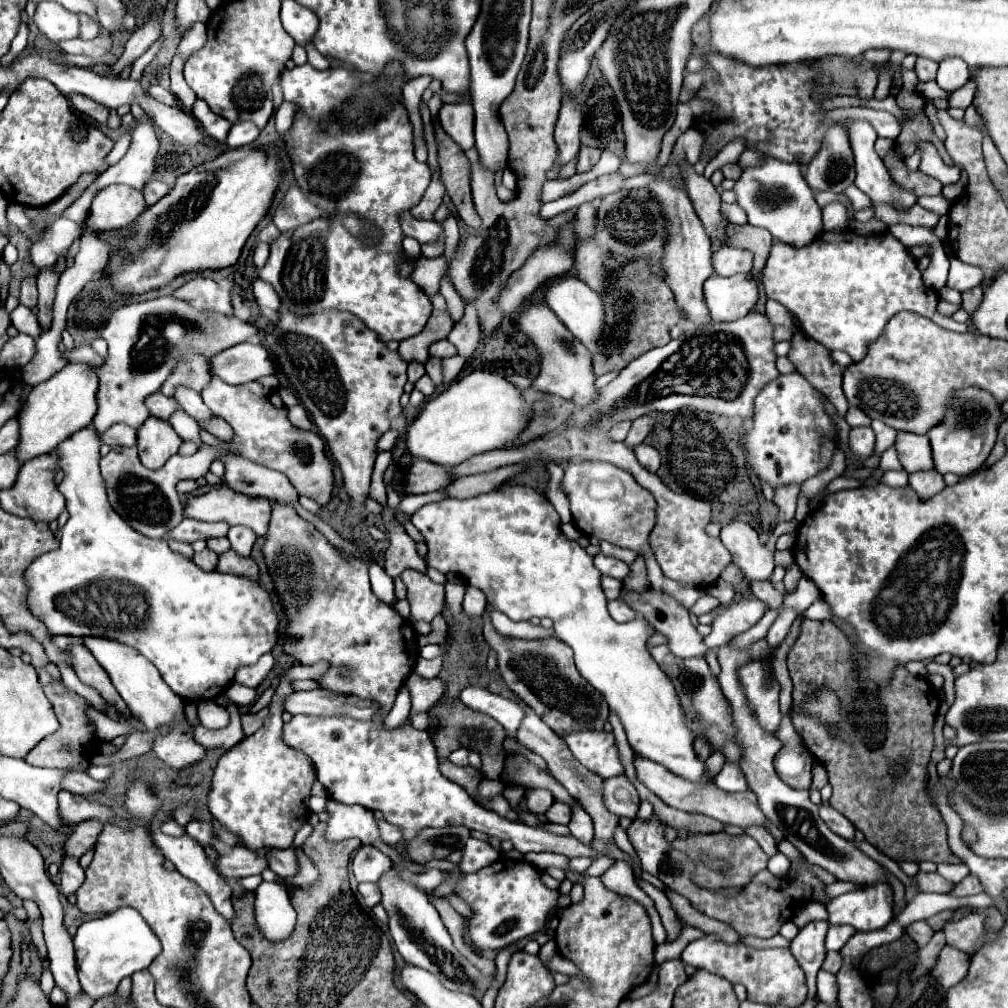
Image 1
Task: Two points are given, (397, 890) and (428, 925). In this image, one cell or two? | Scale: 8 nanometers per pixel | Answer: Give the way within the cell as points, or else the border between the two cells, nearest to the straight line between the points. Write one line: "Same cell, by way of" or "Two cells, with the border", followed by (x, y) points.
Same cell, by way of (428, 921)

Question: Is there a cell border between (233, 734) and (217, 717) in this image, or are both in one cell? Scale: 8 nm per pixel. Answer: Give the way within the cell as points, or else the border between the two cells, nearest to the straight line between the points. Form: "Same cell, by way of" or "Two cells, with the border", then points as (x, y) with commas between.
Two cells, with the border (200, 723), (205, 728), (211, 730), (226, 728), (230, 723), (230, 714), (226, 710), (226, 708)

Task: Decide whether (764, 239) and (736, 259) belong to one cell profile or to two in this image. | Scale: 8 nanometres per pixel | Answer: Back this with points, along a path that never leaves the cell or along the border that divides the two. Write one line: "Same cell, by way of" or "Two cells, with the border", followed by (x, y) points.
Two cells, with the border (724, 243), (727, 246), (730, 246), (731, 248), (738, 248), (741, 250), (752, 252), (754, 256), (753, 272)

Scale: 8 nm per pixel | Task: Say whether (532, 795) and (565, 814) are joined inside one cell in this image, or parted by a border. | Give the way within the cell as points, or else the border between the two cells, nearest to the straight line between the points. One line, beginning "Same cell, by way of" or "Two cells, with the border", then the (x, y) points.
Two cells, with the border (541, 816), (551, 807), (551, 804), (553, 804), (554, 801)

